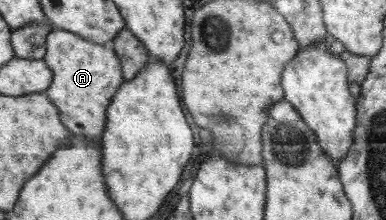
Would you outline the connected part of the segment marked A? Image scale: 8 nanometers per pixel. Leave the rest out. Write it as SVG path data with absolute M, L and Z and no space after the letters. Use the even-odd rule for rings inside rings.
M54 28L46 38L46 56L42 59L53 71L53 80L45 94L51 102L55 102L55 106L59 106L59 110L63 110L61 120L67 122L67 128L77 136L99 136L109 115L109 102L125 81L121 58L113 47L91 42L68 30Z

